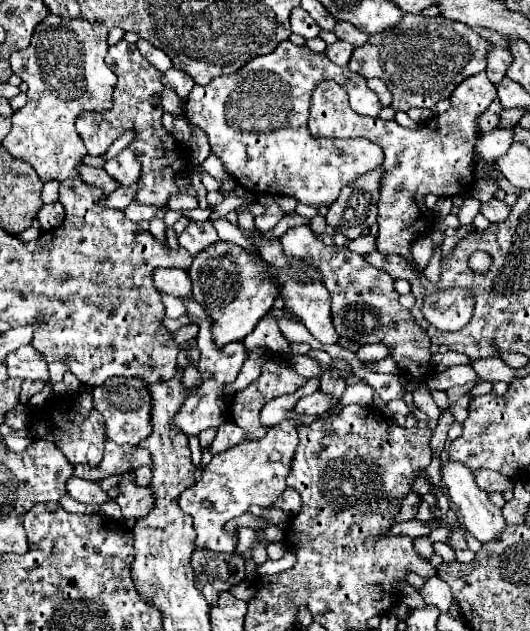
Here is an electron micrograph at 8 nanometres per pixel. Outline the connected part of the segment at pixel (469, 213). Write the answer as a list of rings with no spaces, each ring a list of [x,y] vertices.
[[[466,195],[466,197],[464,197],[464,205],[462,205],[462,207],[460,207],[460,211],[458,211],[460,225],[462,225],[462,227],[472,225],[474,217],[478,215],[478,209],[480,209],[480,203],[478,203],[472,195]]]

